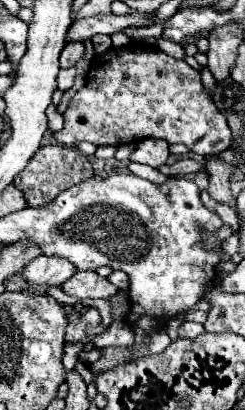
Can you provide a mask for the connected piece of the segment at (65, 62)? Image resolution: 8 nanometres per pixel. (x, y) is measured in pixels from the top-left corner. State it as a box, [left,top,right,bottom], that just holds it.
[59,43,84,69]

